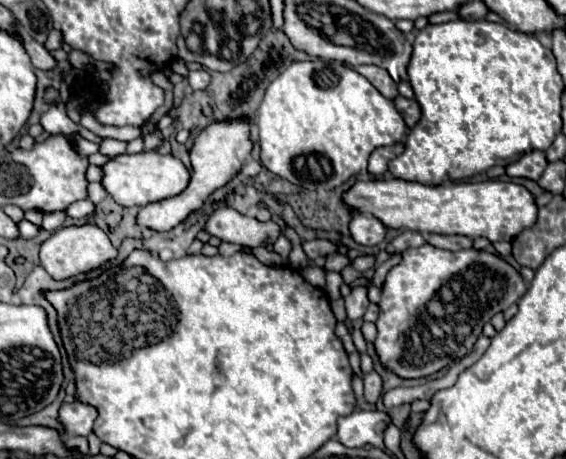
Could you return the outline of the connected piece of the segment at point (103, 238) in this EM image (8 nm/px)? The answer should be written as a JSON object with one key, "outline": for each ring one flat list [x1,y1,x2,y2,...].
{"outline":[[92,224,60,228,40,248,40,262,54,280,66,280,78,274,88,274,100,268,102,264,106,264,108,260,114,260,116,256,118,256,118,250,110,244,108,236,98,226,92,226]]}

